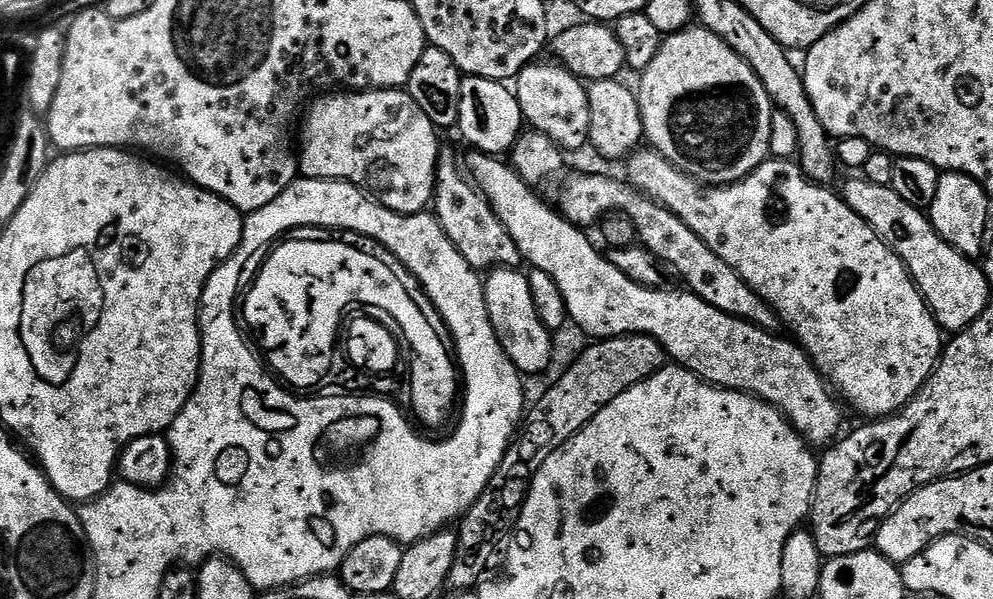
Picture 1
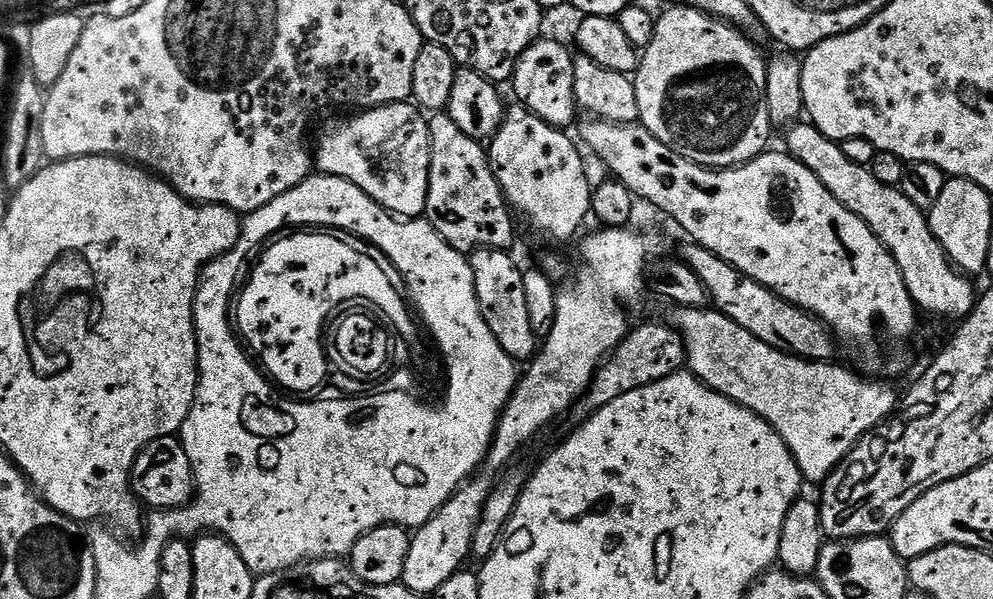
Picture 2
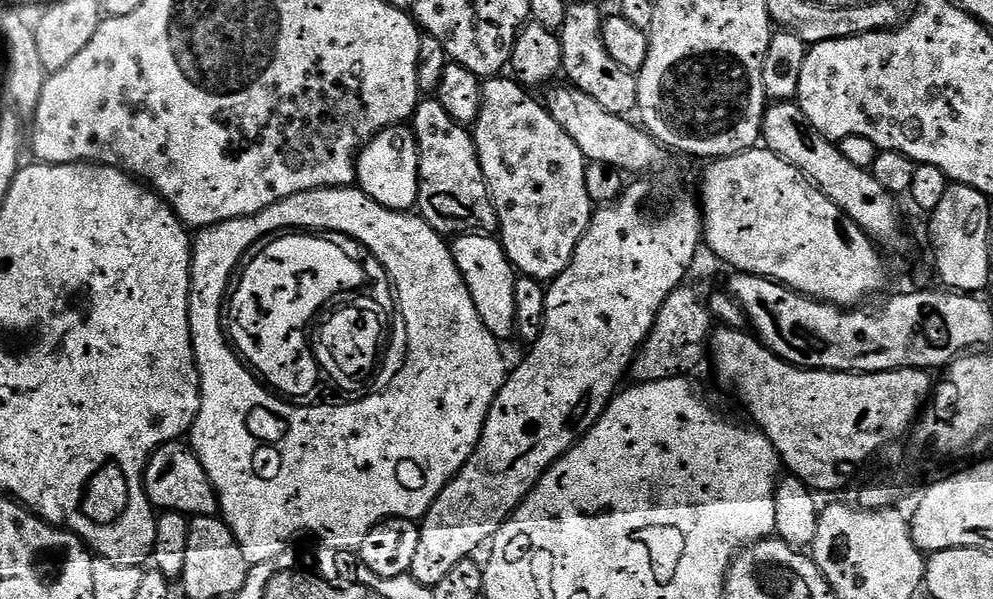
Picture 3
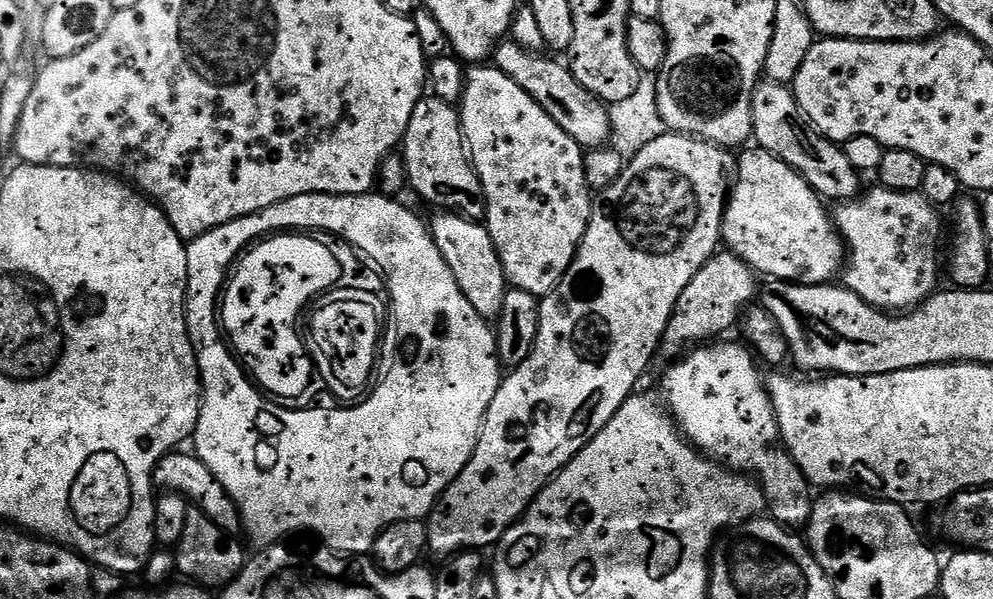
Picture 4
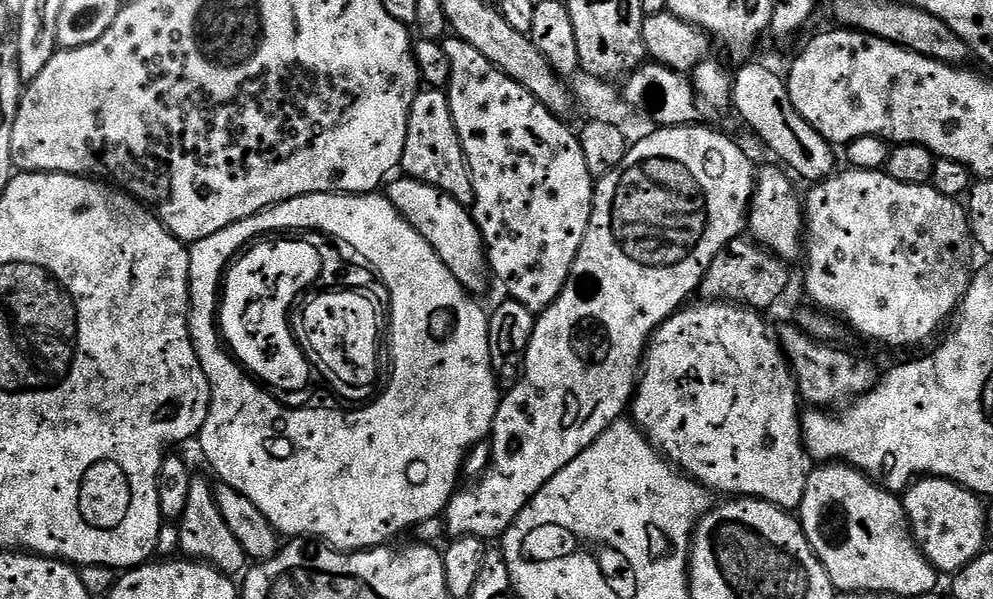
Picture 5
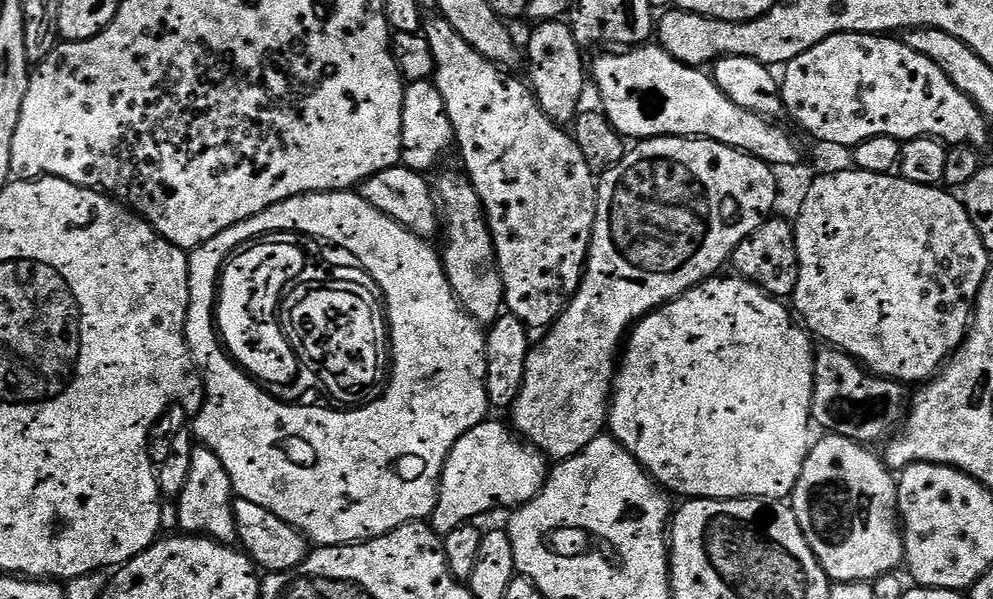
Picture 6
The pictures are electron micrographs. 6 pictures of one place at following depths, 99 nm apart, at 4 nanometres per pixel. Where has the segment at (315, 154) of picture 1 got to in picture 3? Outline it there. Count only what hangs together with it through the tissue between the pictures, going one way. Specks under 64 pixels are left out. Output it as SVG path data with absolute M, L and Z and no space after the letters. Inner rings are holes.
M408 126L387 128L369 144L365 144L356 157L356 184L374 202L395 212L412 212L417 207L420 185L420 148L416 145L416 133Z

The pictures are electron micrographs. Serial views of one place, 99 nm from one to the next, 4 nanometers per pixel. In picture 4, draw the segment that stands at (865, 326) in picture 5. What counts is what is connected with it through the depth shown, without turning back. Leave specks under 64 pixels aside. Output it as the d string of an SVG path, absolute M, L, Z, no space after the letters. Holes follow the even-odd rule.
M873 188L873 192L865 191L855 200L841 203L834 212L834 223L847 248L842 284L874 308L911 310L939 285L939 211L920 192Z

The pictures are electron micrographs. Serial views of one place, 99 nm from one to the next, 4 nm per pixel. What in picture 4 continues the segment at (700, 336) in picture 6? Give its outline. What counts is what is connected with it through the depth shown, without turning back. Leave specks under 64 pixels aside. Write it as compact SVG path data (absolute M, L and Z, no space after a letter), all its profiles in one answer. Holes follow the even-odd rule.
M724 342L697 346L669 367L673 368L664 376L668 387L667 407L683 435L703 455L717 462L748 460L747 471L760 475L758 480L766 493L771 519L796 530L799 524L807 525L812 517L813 489L787 451L780 446L775 448L778 444L776 415L753 349L743 343L720 343Z

